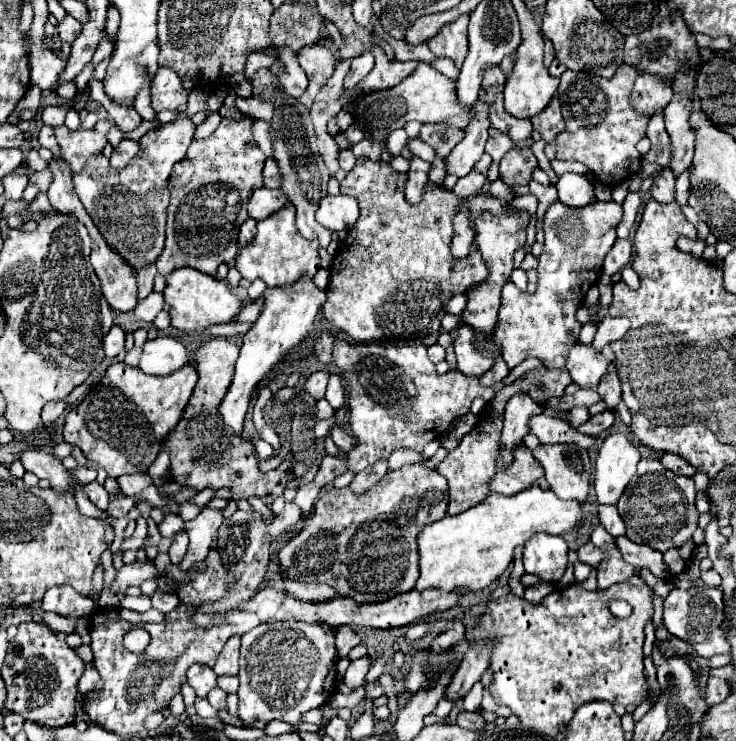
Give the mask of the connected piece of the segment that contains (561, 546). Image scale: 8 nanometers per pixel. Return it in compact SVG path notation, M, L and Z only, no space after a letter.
M538 533L524 545L524 569L542 581L556 583L568 567L568 545L562 537Z

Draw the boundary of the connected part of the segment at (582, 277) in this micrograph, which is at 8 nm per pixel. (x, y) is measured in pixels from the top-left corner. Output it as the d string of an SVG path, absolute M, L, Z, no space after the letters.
M560 201L552 203L544 215L544 251L540 255L540 267L538 267L538 287L534 293L520 291L512 281L504 285L502 289L502 307L498 313L498 325L496 325L496 343L502 347L502 359L510 369L514 369L518 363L522 363L528 357L536 357L544 363L546 369L564 369L568 351L578 341L582 323L576 319L576 311L584 303L586 291L598 281L602 275L602 261L616 239L612 239L612 231L622 219L622 205L610 201L610 203L590 203L582 209L572 209L568 205L562 205Z

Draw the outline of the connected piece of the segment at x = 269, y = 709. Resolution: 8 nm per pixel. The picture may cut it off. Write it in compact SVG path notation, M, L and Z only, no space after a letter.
M300 621L264 623L242 635L238 719L244 725L272 719L298 725L306 711L328 703L336 685L338 649L334 641L334 631Z

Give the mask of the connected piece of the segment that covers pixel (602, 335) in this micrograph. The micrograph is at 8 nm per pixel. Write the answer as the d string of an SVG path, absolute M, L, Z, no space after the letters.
M604 317L598 325L592 347L601 352L608 343L622 339L628 329L630 329L630 321L626 321L624 317Z

